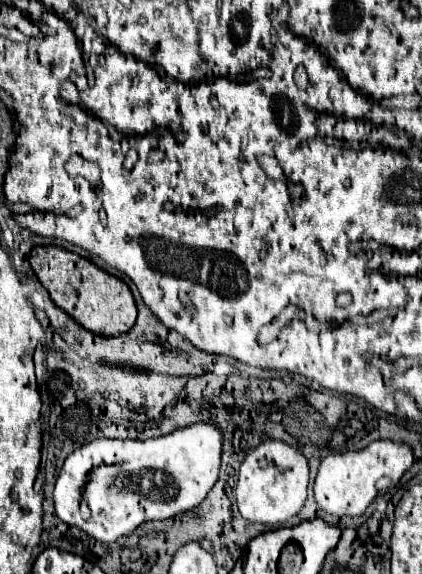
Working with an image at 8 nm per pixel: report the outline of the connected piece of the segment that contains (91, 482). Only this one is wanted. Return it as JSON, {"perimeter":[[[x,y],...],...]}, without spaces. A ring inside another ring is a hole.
{"perimeter":[[[196,423],[192,427],[176,429],[170,435],[146,441],[93,440],[92,443],[86,443],[84,447],[70,453],[64,461],[64,467],[54,487],[56,515],[64,523],[76,527],[72,519],[80,521],[80,517],[76,515],[80,515],[82,509],[82,495],[96,495],[98,499],[92,499],[86,505],[86,509],[94,509],[86,513],[90,513],[90,519],[96,521],[92,523],[90,535],[96,537],[100,543],[110,545],[120,537],[134,533],[146,521],[174,517],[178,513],[198,507],[218,479],[220,453],[222,433],[210,423]],[[66,485],[82,485],[86,491],[82,489],[80,493],[74,493],[76,501],[68,501],[70,497],[66,493]],[[110,527],[116,527],[116,531]]]}

